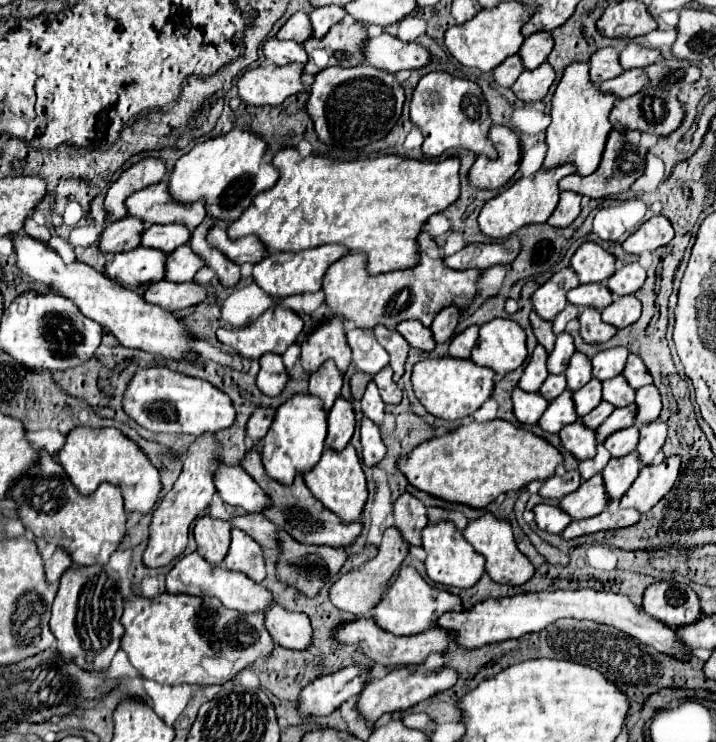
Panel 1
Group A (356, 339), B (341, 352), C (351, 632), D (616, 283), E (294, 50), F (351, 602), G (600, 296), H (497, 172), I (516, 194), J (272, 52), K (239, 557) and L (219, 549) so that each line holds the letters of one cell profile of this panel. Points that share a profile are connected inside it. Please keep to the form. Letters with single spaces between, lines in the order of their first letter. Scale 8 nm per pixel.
A
B
C
D
E J
F
G
H
I
K
L

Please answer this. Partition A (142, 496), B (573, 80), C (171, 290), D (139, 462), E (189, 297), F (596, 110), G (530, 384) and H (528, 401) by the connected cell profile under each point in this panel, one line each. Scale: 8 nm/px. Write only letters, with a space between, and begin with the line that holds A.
A D
B F
C E
G
H

